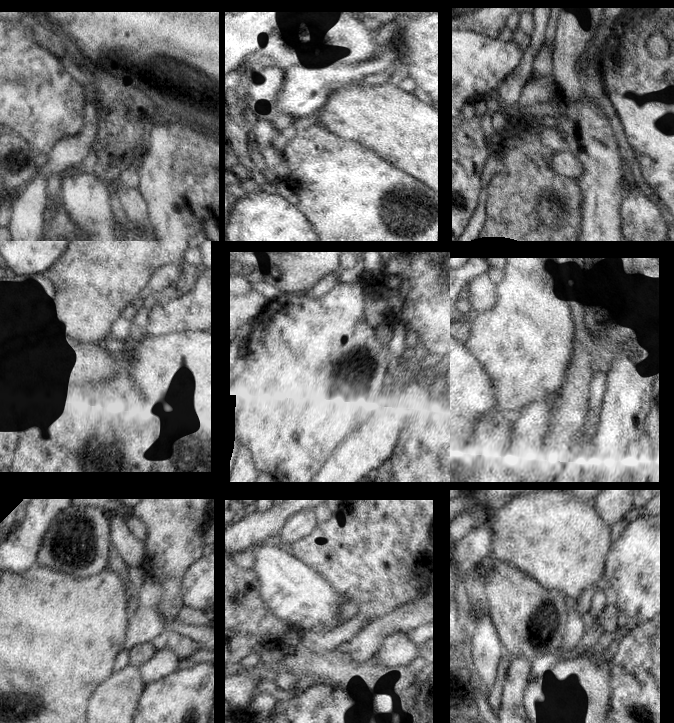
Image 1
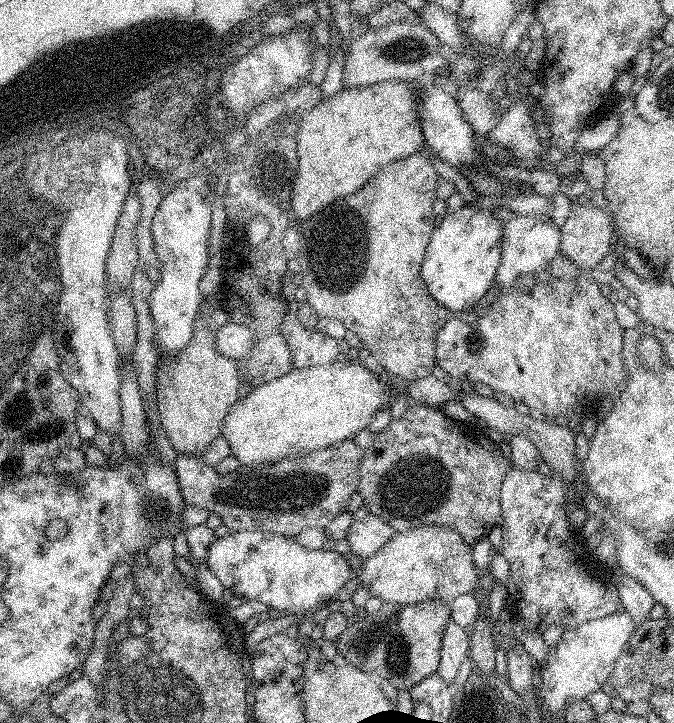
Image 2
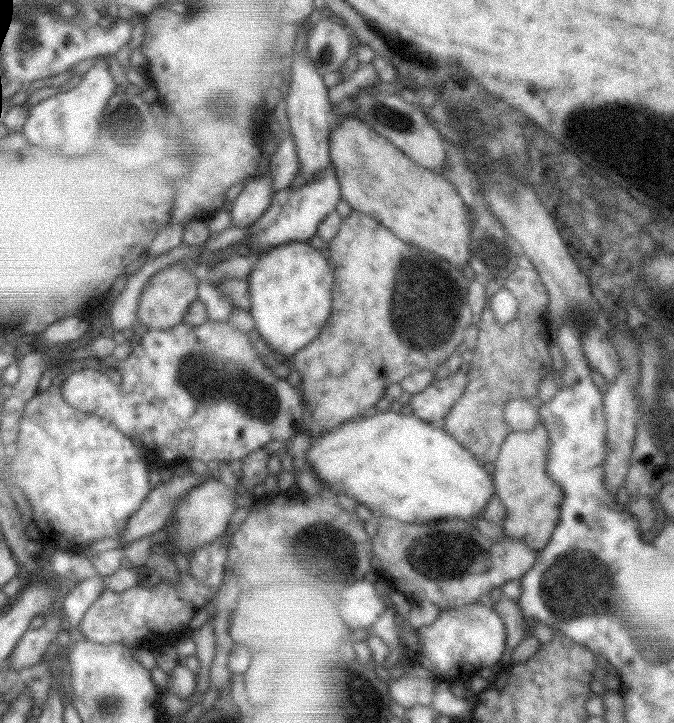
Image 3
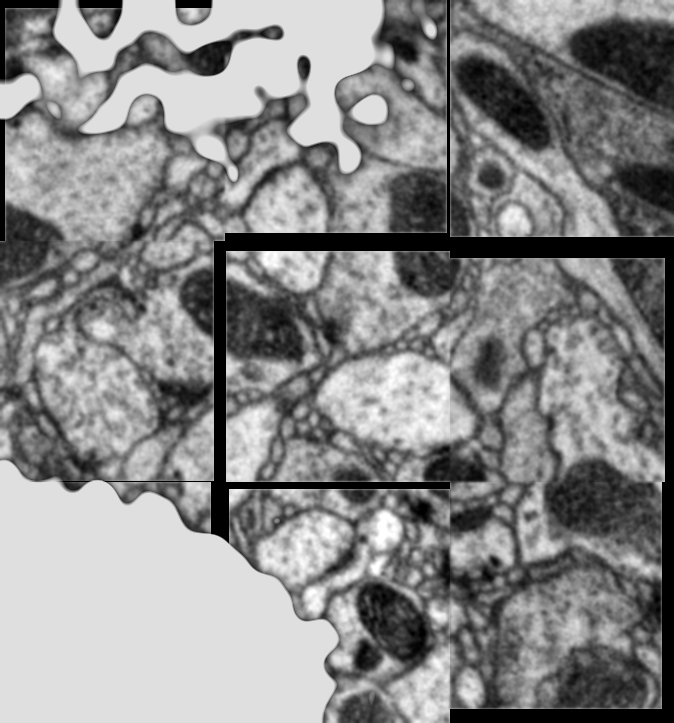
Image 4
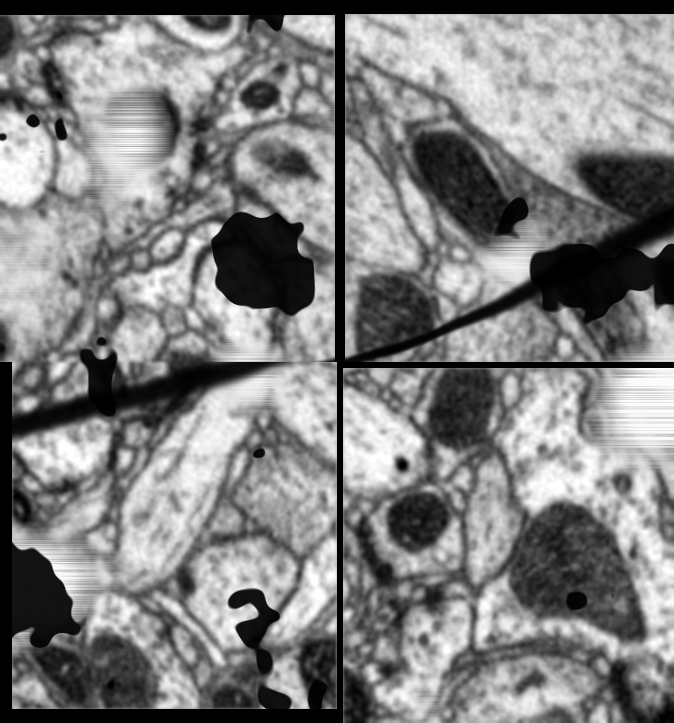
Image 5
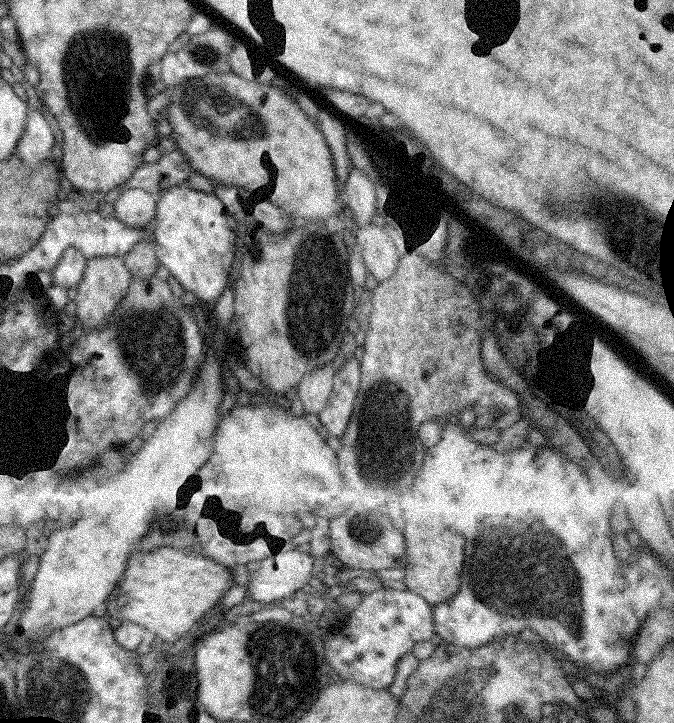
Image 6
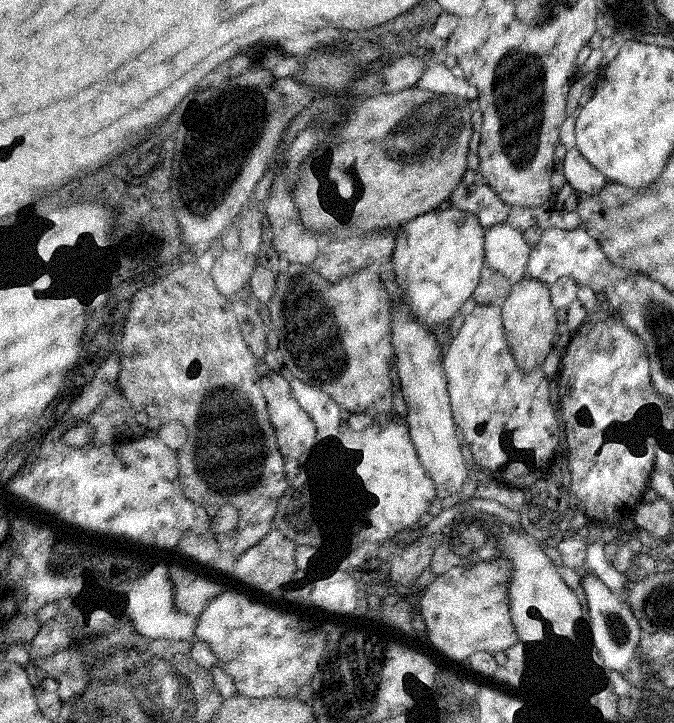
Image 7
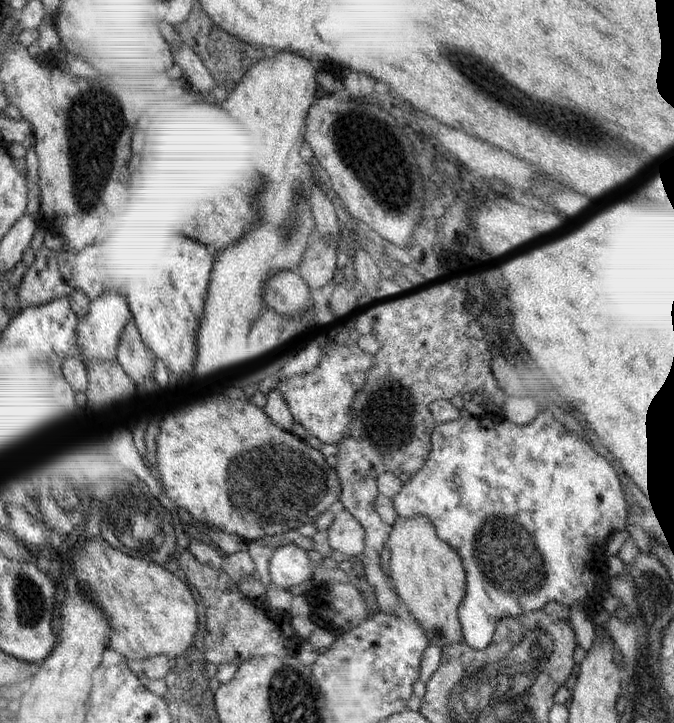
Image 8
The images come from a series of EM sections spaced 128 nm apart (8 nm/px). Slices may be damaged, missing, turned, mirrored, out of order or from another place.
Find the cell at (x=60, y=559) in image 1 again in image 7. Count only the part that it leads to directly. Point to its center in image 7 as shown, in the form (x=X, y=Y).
(x=581, y=178)

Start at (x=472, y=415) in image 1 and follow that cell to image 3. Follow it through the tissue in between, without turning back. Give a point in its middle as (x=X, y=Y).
(x=404, y=468)

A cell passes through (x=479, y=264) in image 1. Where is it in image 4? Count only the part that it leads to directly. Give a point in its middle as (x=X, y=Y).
(x=448, y=340)

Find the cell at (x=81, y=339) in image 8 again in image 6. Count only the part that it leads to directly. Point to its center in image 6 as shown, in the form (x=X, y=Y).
(x=136, y=208)

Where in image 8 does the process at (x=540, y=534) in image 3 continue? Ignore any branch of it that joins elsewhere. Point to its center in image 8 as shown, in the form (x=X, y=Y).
(x=429, y=576)

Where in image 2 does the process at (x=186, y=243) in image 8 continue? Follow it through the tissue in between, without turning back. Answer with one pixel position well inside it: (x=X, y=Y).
(x=462, y=257)

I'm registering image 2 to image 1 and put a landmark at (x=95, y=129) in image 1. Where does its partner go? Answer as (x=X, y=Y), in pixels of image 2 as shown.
(x=189, y=115)

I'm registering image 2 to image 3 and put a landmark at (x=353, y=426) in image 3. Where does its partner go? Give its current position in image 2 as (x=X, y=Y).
(x=391, y=364)

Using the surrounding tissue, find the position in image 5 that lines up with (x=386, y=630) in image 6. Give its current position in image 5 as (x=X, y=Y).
(x=425, y=653)

